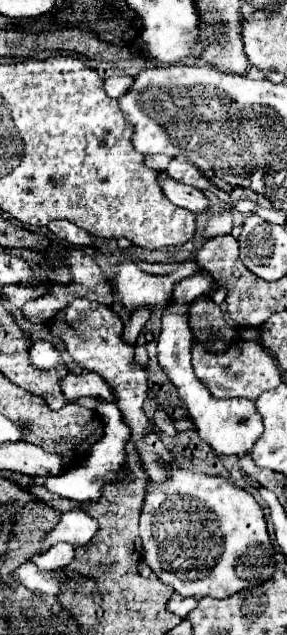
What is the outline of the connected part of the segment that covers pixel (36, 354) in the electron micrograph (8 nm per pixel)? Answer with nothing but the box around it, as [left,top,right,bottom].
[28,340,60,370]

